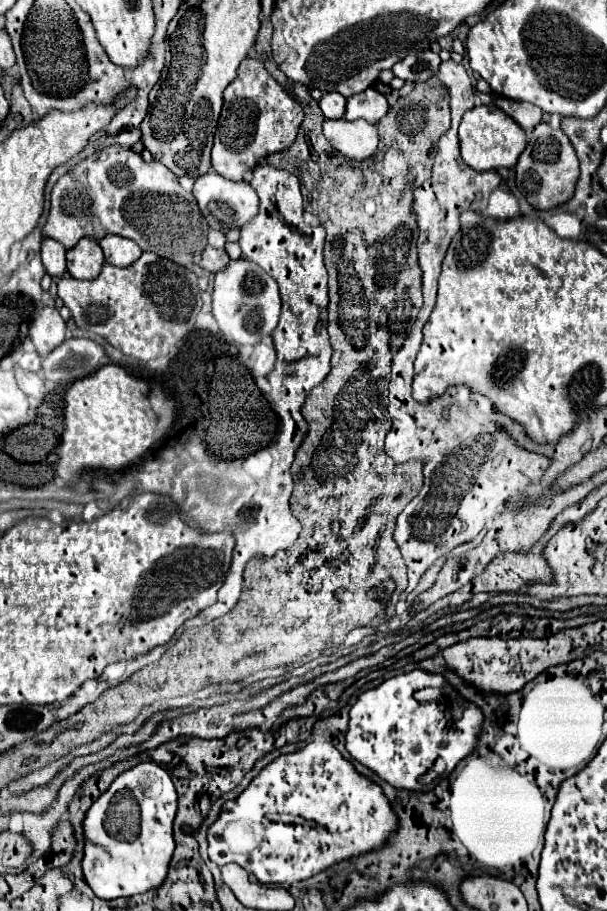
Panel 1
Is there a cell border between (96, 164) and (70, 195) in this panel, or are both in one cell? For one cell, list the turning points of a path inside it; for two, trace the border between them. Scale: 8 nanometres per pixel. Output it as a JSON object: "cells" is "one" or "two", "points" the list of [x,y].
{"cells":"one","points":[[89,190]]}

